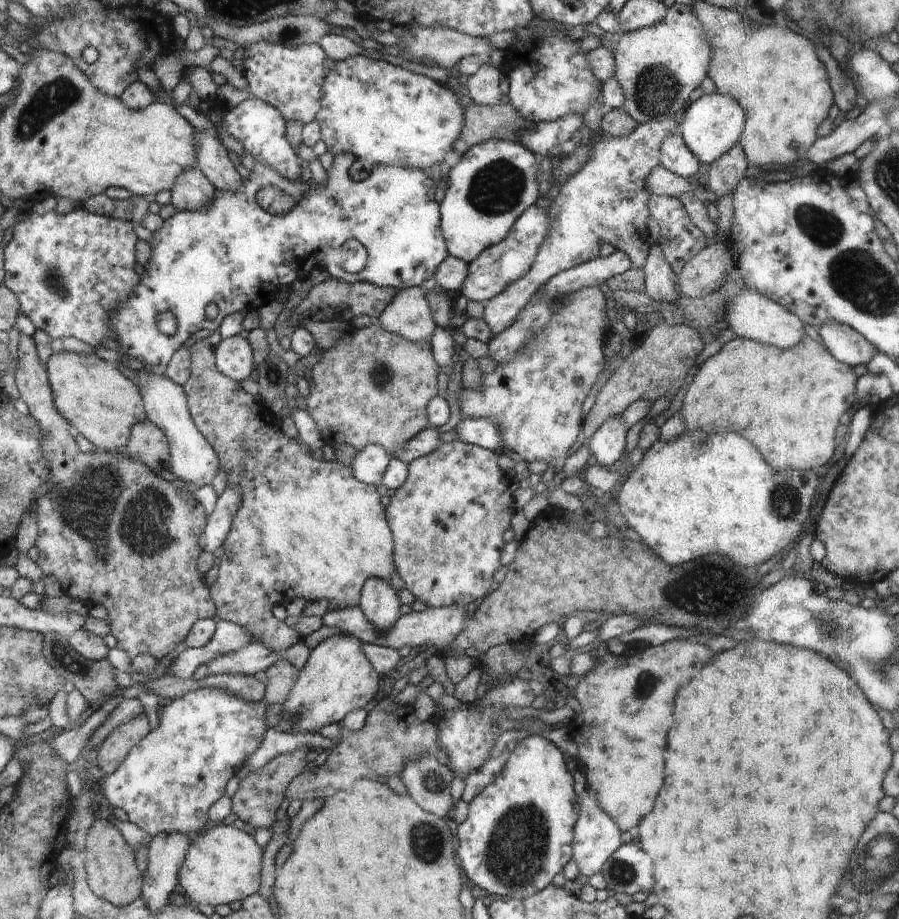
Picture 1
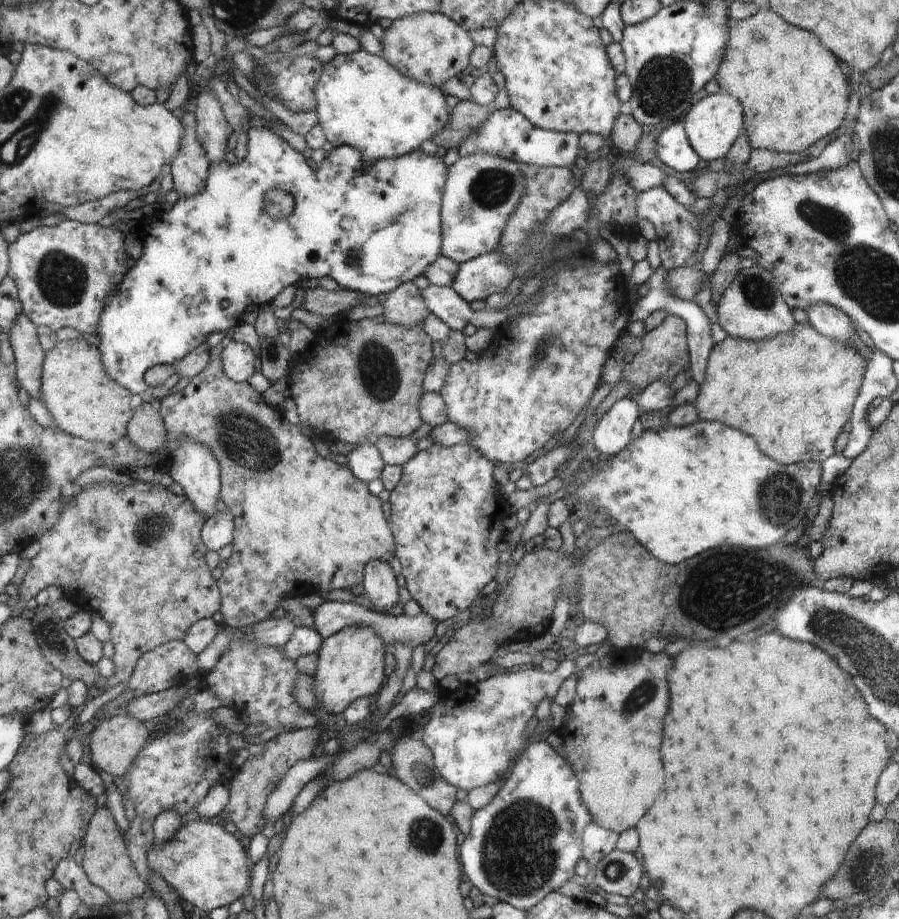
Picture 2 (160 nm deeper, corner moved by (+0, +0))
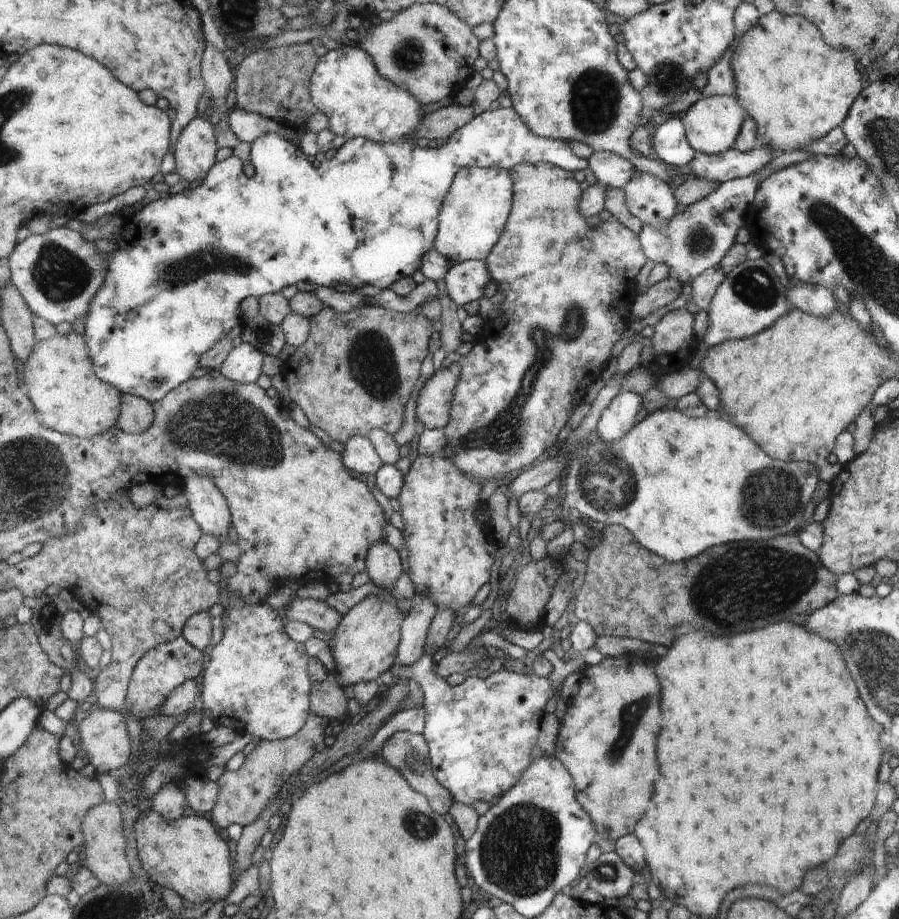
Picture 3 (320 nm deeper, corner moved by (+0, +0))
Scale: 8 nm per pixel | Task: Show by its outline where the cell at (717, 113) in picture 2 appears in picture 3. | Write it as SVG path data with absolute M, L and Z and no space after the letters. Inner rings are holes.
M714 95L698 100L681 117L686 127L688 142L696 151L707 155L721 155L735 146L746 120L746 112L741 110L736 97Z

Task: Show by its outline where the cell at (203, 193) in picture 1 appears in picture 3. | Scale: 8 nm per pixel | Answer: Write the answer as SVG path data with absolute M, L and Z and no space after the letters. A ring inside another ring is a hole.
M193 118L182 129L175 144L175 171L192 182L204 178L215 166L217 145L216 128L209 119Z

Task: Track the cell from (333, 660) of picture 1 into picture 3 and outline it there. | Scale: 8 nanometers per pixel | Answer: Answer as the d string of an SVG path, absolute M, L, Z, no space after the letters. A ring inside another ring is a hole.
M369 594L354 605L339 621L331 640L335 660L336 680L342 688L350 691L360 681L375 681L386 672L396 658L396 648L402 640L402 624L406 615L394 601Z

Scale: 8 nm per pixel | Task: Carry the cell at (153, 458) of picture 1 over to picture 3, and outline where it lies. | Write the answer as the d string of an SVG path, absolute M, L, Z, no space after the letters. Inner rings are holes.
M125 394L122 396L122 412L117 427L127 433L139 433L153 423L154 417L151 402L136 395Z

